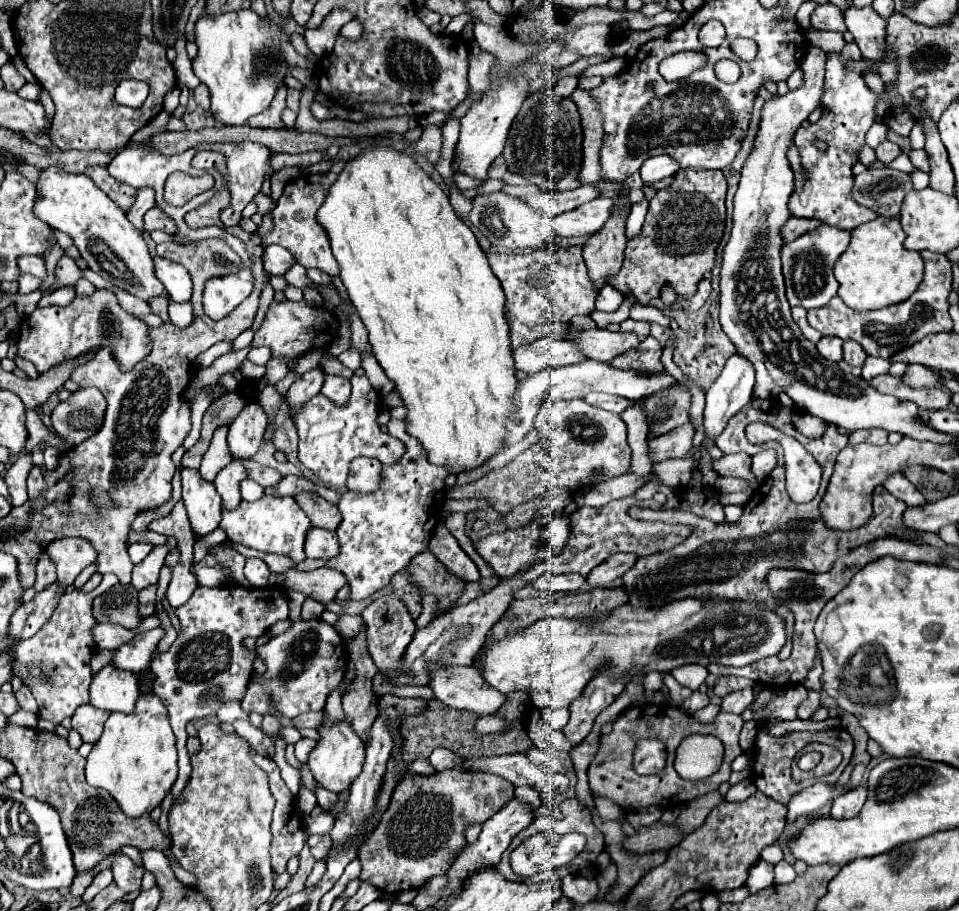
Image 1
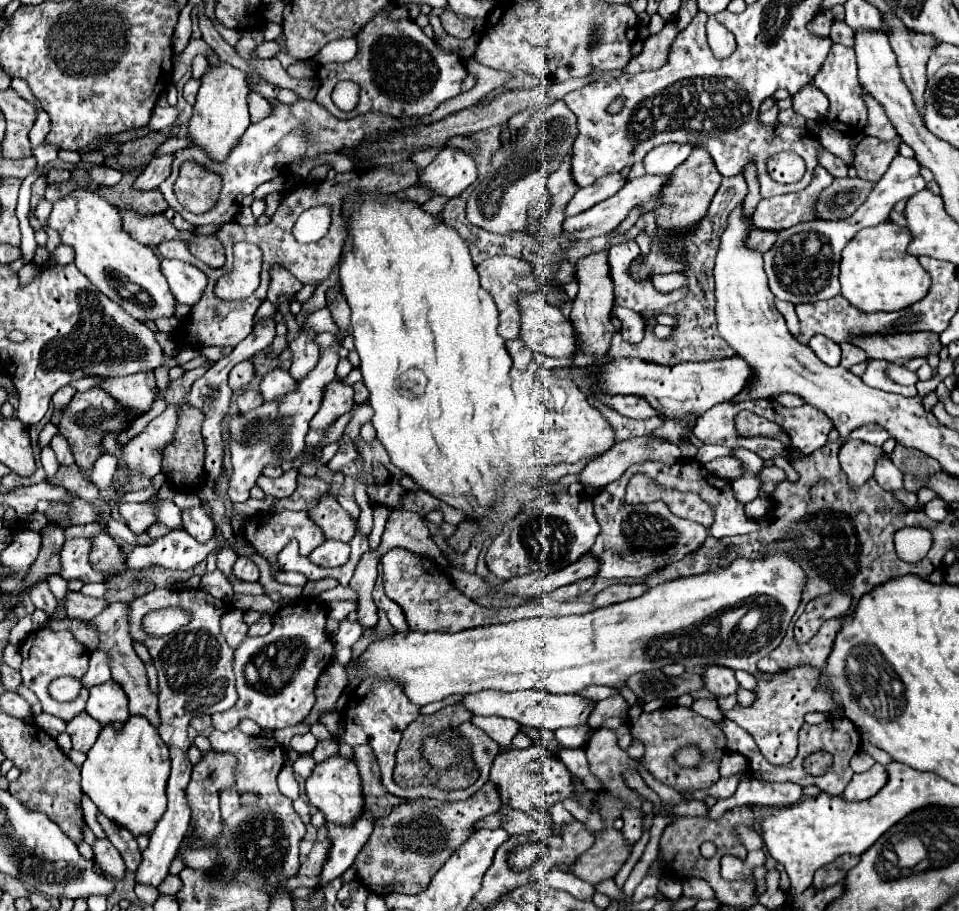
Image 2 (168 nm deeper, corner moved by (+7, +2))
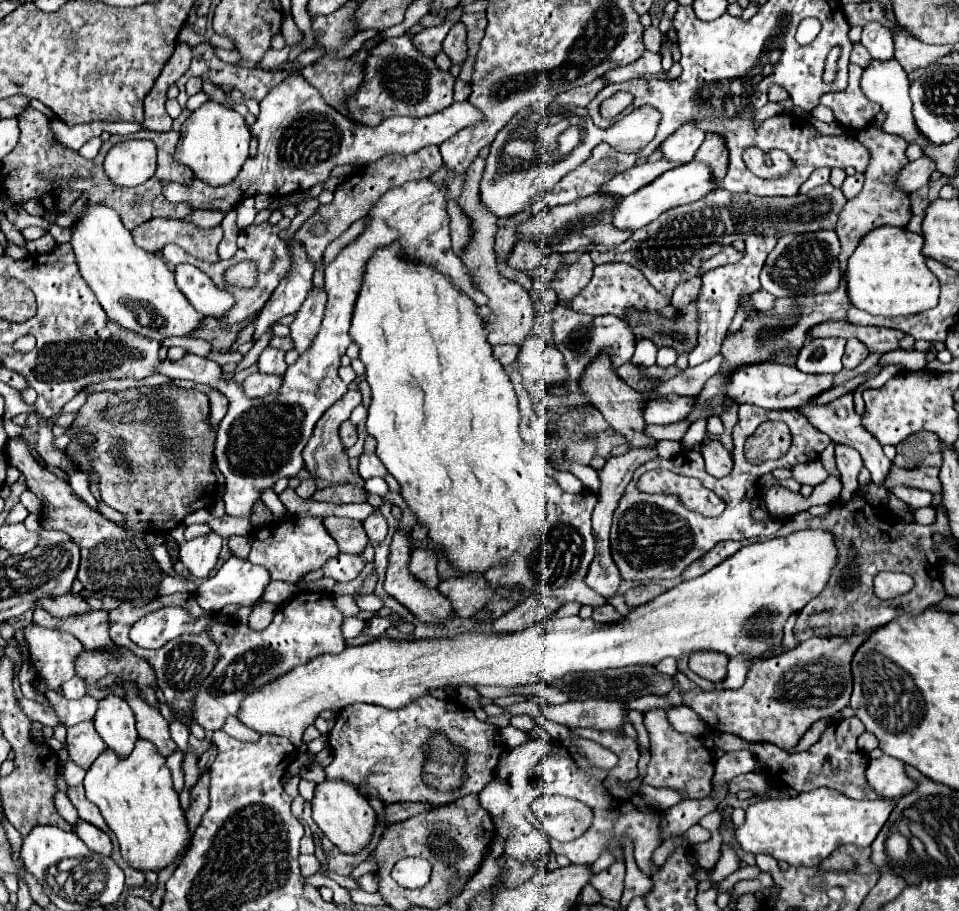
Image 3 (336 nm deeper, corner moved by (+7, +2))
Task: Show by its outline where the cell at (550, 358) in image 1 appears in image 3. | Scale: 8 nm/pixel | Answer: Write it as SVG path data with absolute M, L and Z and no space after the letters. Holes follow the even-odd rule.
M496 345L492 347L492 355L502 363L502 365L510 365L516 361L516 353L518 353L518 345Z

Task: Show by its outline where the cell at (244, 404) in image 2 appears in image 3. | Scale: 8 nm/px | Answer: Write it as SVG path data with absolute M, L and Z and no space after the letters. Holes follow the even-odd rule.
M252 373L246 381L244 381L244 391L248 397L264 397L270 393L276 393L284 383L284 377L276 377L276 375L266 375L266 373Z

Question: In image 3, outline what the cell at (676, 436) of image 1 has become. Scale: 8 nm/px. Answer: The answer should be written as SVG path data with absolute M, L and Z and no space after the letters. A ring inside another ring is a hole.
M660 441L656 445L658 449L658 457L664 457L664 459L672 459L678 451L680 451L680 445L674 443L674 441Z

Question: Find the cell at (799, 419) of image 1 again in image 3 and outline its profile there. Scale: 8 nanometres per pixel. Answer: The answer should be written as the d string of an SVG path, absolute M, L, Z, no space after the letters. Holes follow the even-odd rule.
M740 405L738 411L738 425L734 427L734 451L732 451L732 459L734 459L734 467L730 471L730 475L716 479L712 475L706 473L704 469L704 459L702 453L698 449L684 449L684 457L678 455L674 459L660 459L656 457L654 461L644 463L640 469L636 469L632 481L628 483L628 489L620 501L620 507L614 513L614 523L612 523L612 533L610 533L610 543L612 543L612 557L614 563L618 565L622 579L634 579L634 581L644 581L644 579L674 579L680 577L684 573L684 569L698 561L702 555L706 555L716 543L726 541L726 539L744 539L748 535L772 535L784 521L780 519L762 519L756 521L752 519L752 501L756 497L760 497L760 477L766 473L772 473L774 469L792 469L798 463L806 463L812 459L818 459L818 455L826 449L826 445L830 443L830 437L820 433L818 429L814 429L812 425L808 425L808 421L804 421L804 417L800 417L798 411L786 411L786 409L778 409L778 411L768 411L768 409L760 409L756 405ZM764 421L783 421L790 427L792 433L792 447L788 451L788 455L776 459L776 461L766 461L764 465L750 465L746 461L746 457L742 457L742 447L744 441L748 439L748 435L754 433L754 429L764 423ZM650 469L668 469L676 475L686 475L686 477L696 477L700 479L700 483L714 491L714 493L730 493L730 497L720 495L726 503L726 509L722 515L718 517L704 517L700 513L694 513L690 509L684 507L684 503L676 497L676 495L658 495L658 493L644 493L636 487L640 475L644 475Z

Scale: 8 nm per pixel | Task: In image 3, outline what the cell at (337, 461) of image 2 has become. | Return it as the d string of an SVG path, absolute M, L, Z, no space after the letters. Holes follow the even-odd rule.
M344 421L342 427L340 427L340 437L342 437L342 443L344 447L352 447L358 439L358 431L356 431L356 425L352 421Z

